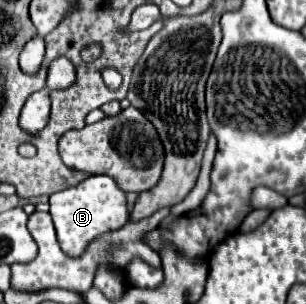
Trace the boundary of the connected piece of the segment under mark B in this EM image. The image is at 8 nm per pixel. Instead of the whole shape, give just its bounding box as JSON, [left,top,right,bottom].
[49,174,129,256]

